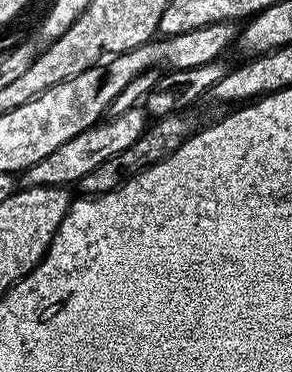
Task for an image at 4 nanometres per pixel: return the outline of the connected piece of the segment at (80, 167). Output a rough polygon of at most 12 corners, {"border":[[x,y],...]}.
{"border":[[139,106],[108,115],[21,173],[22,187],[78,185],[147,131]]}

